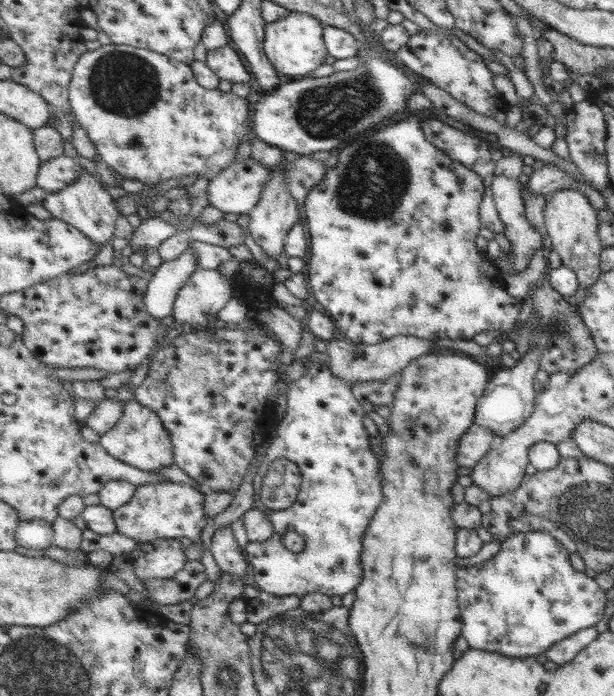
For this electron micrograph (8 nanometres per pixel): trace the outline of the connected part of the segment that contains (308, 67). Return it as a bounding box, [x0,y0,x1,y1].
[264,11,330,79]

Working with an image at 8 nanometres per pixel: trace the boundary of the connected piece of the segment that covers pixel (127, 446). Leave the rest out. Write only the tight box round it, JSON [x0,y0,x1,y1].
[100,399,175,472]

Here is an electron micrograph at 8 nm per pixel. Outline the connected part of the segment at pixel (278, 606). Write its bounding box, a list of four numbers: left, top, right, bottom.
[247,591,302,626]

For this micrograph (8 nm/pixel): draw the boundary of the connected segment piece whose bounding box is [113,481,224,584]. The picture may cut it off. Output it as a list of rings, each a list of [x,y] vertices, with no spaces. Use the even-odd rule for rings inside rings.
[[[161,482],[159,485],[139,486],[134,498],[126,505],[113,511],[118,532],[129,536],[140,543],[151,543],[159,539],[178,539],[183,536],[189,538],[193,544],[200,546],[203,550],[203,562],[208,580],[215,584],[224,573],[215,561],[214,554],[209,548],[205,548],[201,541],[203,528],[211,522],[205,509],[206,493],[199,487],[182,483]]]

